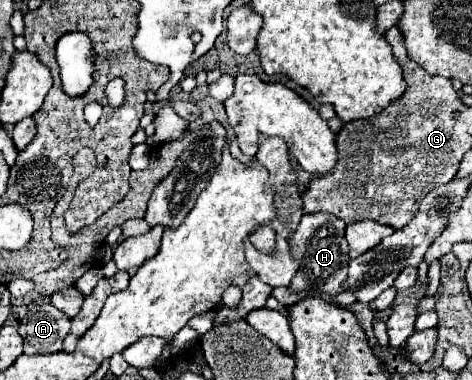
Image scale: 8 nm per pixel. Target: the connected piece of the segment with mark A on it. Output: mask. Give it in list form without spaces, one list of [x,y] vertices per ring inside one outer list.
[[[32,304],[28,306],[28,314],[20,320],[18,332],[24,340],[24,354],[60,352],[70,332],[70,318],[52,304]]]

